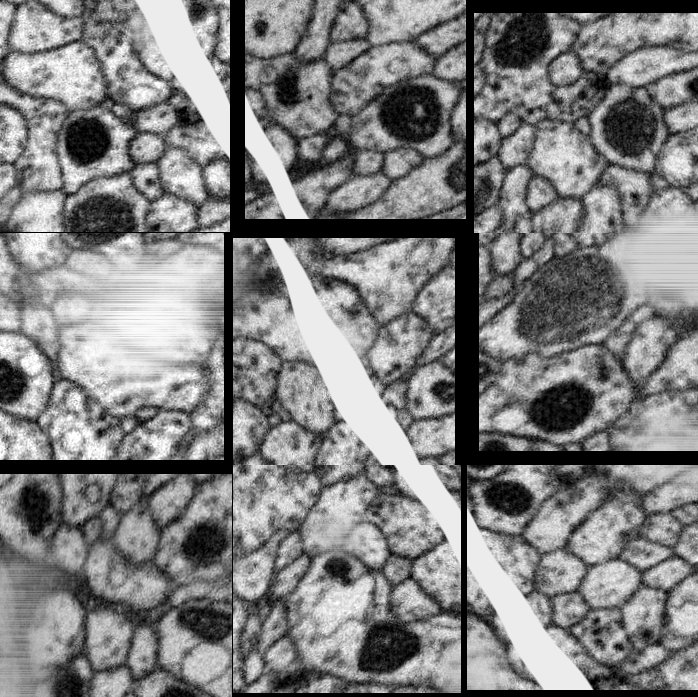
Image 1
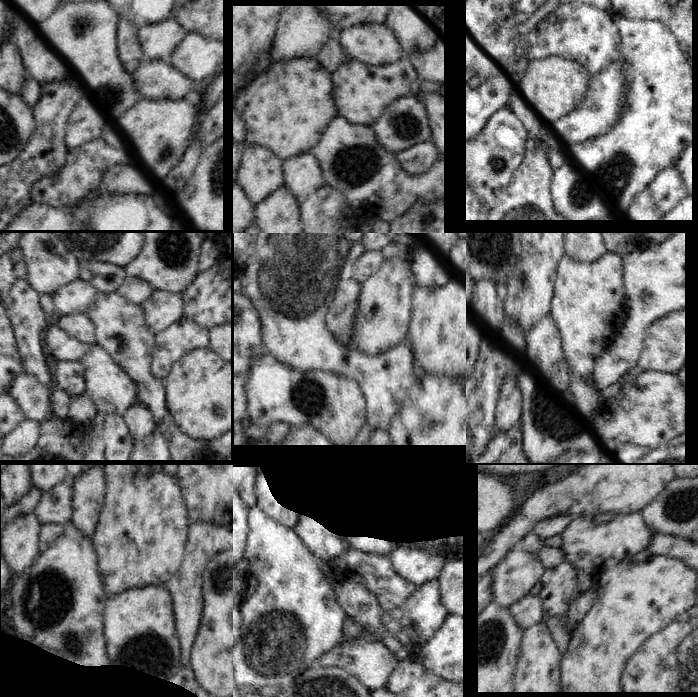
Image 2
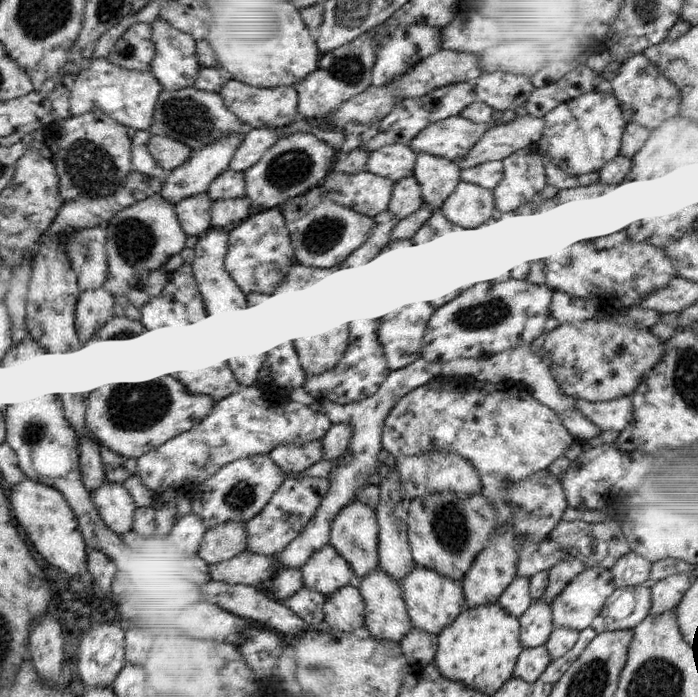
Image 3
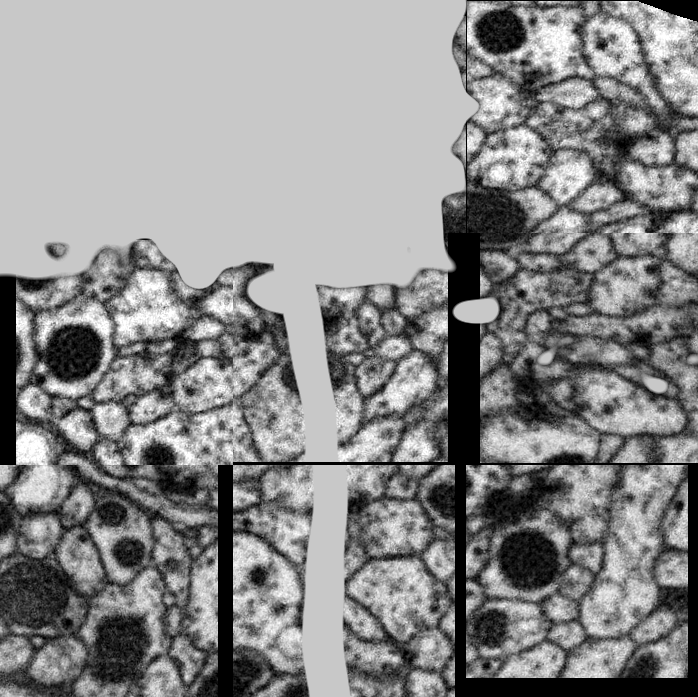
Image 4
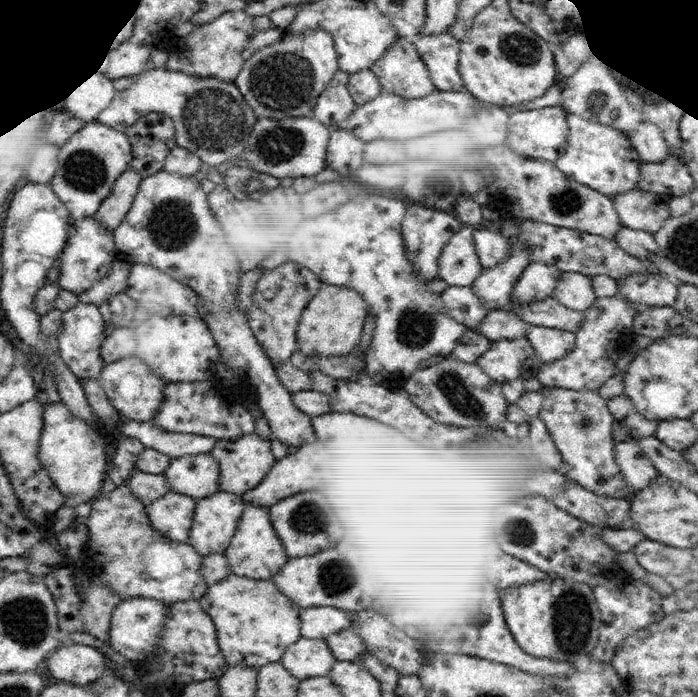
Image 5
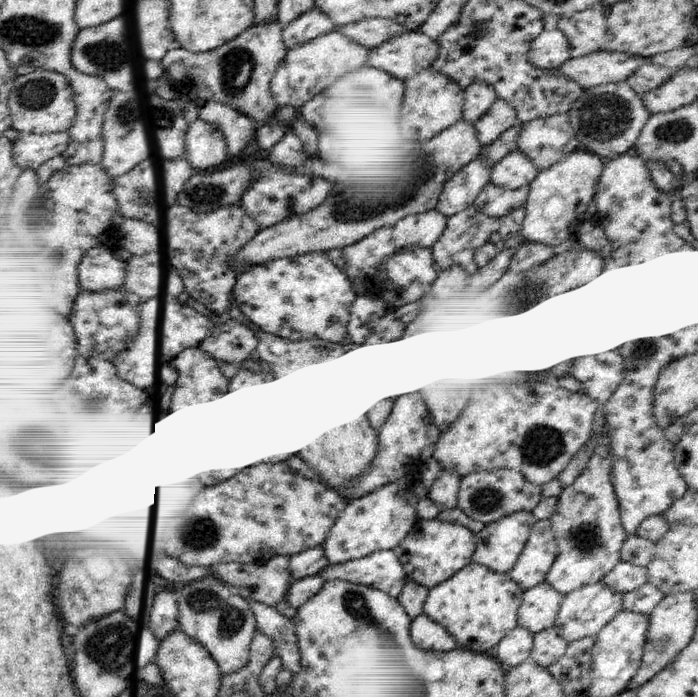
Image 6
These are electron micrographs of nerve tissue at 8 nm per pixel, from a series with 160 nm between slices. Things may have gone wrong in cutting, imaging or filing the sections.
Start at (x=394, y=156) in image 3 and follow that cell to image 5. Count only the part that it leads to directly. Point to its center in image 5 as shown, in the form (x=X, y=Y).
(x=492, y=248)

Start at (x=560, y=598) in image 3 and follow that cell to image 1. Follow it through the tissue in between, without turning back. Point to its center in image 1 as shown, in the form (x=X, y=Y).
(x=641, y=555)

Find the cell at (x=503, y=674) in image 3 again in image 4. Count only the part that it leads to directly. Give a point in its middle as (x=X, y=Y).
(x=400, y=592)

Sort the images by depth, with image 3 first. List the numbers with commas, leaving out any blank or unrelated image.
3, 5, 2, 1, 6, 4

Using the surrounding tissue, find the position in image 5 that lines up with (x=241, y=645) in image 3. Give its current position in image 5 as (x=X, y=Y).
(x=67, y=484)

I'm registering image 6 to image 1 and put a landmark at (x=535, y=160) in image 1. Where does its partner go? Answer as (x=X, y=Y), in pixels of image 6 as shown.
(x=499, y=142)

